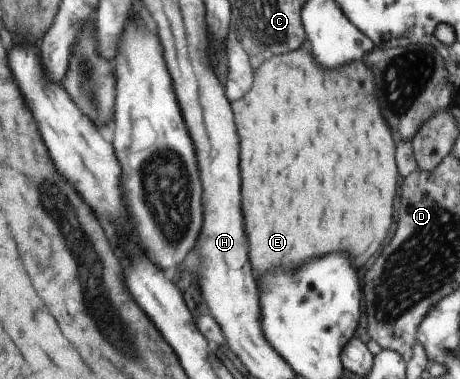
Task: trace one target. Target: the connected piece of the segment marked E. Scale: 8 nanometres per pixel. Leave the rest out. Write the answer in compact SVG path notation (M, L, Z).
M303 44L300 49L292 53L284 53L274 57L270 61L262 63L260 69L254 73L254 87L244 95L244 99L234 101L234 121L240 137L240 177L242 177L242 213L246 221L246 233L248 233L248 245L250 245L250 263L252 267L262 275L272 267L278 265L290 265L298 267L310 257L326 255L332 251L348 251L354 265L364 265L382 245L382 241L388 235L388 229L392 225L392 213L394 213L394 197L398 189L398 171L396 171L396 161L394 161L394 141L392 133L388 129L388 123L384 121L378 99L376 99L376 83L374 83L374 73L362 63L362 61L352 61L348 65L336 67L336 69L326 69L320 67L312 53L310 45Z

